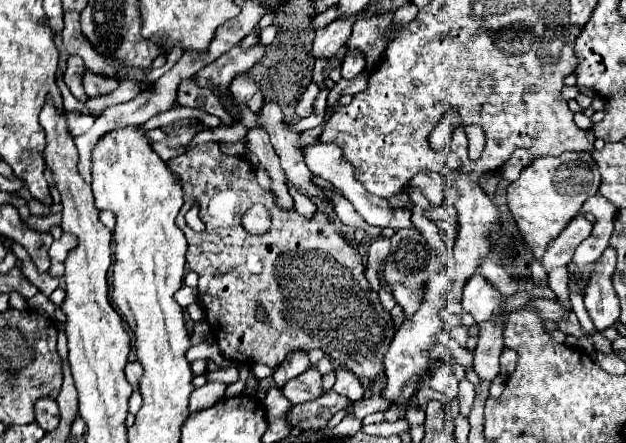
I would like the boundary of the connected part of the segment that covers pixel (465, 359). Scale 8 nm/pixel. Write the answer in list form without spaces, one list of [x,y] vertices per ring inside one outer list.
[[[444,331],[442,335],[440,335],[440,339],[438,339],[438,343],[442,343],[442,345],[446,345],[448,349],[450,349],[450,353],[452,353],[452,357],[462,365],[462,367],[470,367],[472,365],[472,355],[464,349],[464,347],[460,347],[452,337],[450,337],[450,333],[448,331]]]

